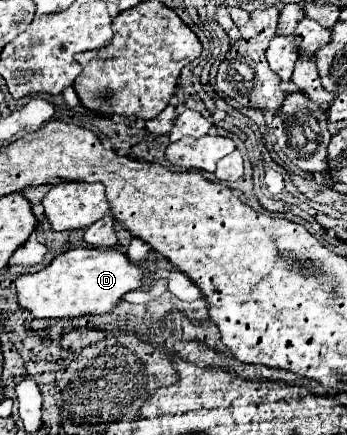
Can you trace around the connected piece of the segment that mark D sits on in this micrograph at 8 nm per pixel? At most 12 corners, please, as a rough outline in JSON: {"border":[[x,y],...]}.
{"border":[[70,248],[16,280],[36,318],[112,312],[146,268]]}

